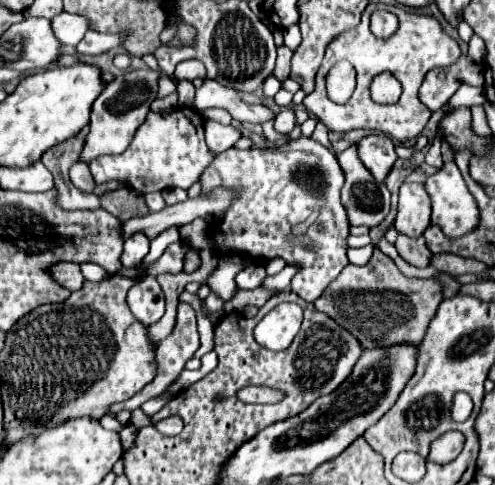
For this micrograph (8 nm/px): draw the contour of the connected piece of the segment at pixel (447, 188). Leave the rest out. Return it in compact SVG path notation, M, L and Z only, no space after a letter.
M454 162L444 164L436 174L432 174L426 180L426 190L428 190L430 200L432 200L432 222L438 224L446 236L458 238L458 236L464 236L466 232L472 232L478 226L476 200L468 192L464 178L462 178L462 174Z

